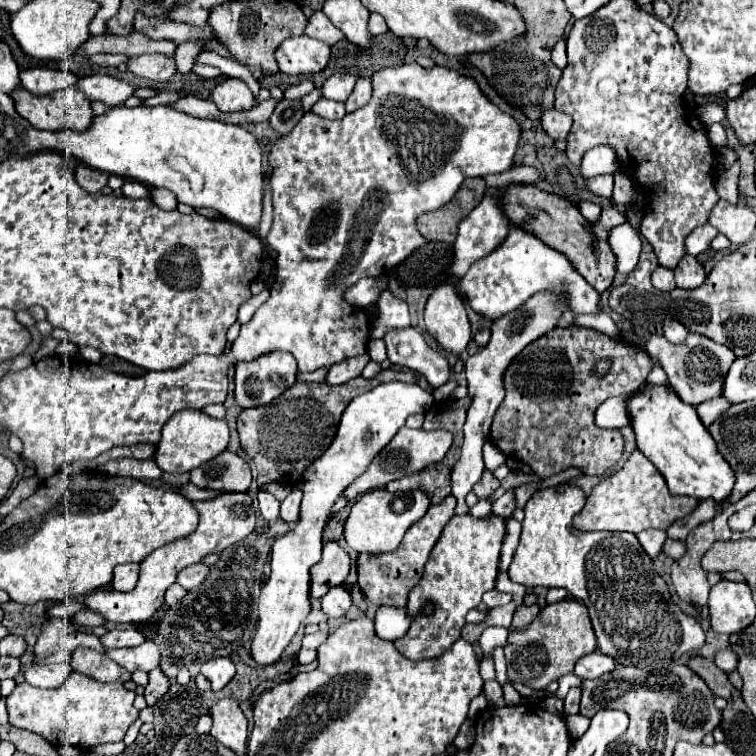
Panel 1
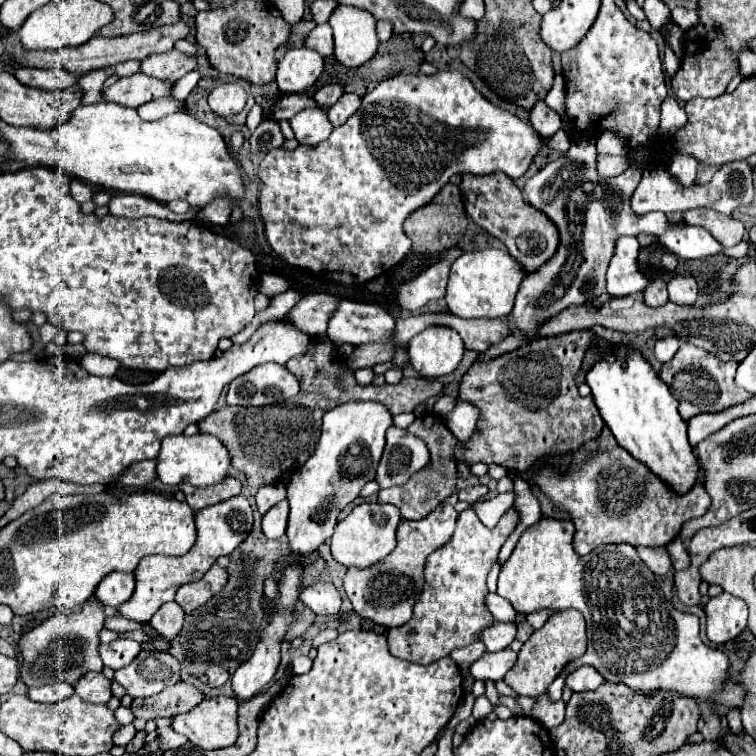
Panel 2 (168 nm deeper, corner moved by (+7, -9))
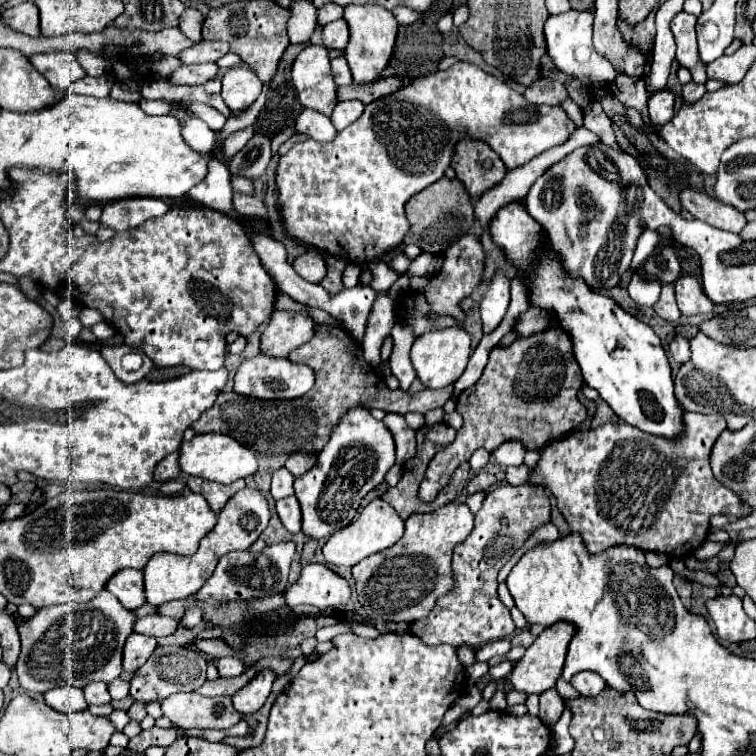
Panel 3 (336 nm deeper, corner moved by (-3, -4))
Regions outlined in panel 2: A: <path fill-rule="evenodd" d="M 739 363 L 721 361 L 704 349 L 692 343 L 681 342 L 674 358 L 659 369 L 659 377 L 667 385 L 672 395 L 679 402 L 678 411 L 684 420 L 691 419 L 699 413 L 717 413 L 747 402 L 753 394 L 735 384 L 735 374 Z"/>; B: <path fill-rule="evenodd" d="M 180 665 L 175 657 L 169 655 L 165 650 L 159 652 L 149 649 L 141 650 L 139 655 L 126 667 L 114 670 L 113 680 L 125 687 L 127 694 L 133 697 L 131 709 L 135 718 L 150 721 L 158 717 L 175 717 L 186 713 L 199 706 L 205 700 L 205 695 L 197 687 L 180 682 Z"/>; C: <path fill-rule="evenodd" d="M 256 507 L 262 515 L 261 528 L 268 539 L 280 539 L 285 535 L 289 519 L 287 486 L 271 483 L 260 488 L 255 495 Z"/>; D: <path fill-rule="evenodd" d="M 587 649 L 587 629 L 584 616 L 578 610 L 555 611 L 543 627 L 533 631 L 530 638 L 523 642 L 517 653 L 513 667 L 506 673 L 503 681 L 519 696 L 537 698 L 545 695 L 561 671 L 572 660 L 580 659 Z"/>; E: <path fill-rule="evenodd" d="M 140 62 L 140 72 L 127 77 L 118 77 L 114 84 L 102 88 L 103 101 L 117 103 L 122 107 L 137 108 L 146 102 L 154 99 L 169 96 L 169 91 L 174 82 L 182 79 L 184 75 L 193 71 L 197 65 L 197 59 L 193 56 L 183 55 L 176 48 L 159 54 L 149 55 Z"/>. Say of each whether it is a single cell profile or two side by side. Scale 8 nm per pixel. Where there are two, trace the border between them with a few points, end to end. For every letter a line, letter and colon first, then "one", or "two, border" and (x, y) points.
A: one
B: two, border (179, 682), (166, 686), (151, 695), (133, 698)
C: two, border (286, 500), (280, 500), (262, 515)
D: one
E: two, border (140, 72), (157, 78), (173, 82)

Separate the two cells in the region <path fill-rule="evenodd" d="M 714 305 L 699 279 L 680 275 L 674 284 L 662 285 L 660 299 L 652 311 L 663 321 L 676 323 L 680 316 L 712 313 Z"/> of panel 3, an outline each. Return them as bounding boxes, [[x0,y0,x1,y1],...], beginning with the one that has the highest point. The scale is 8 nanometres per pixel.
[[673,275,715,316],[652,284,681,323]]

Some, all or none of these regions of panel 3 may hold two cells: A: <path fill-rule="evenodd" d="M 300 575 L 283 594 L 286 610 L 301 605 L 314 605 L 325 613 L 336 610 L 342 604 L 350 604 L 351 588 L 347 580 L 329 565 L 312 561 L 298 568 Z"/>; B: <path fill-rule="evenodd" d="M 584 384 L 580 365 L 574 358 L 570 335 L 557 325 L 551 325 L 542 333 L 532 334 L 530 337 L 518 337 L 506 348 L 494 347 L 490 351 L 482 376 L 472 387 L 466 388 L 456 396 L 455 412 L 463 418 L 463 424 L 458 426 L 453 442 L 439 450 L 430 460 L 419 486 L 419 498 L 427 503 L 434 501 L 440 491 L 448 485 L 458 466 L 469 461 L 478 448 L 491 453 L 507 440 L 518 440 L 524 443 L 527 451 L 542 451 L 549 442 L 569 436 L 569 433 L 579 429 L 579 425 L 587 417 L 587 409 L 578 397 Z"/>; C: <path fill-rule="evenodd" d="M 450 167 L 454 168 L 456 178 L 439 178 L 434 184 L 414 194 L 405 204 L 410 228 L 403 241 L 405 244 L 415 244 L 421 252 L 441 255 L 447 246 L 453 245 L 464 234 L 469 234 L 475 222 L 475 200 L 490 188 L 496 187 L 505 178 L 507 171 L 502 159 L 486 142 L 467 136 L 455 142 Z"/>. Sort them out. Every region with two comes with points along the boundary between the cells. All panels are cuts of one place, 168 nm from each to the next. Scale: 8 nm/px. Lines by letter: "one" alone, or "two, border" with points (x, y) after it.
A: one
B: one
C: two, border (457, 177), (465, 189), (474, 200)

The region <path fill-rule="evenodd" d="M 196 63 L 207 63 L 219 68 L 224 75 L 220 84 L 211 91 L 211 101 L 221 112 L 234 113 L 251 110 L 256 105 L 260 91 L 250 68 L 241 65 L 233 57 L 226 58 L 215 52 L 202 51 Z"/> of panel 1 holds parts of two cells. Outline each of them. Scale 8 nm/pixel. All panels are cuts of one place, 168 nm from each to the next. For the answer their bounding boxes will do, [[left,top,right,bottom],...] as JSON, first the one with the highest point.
[[196,51,260,97],[211,77,256,113]]

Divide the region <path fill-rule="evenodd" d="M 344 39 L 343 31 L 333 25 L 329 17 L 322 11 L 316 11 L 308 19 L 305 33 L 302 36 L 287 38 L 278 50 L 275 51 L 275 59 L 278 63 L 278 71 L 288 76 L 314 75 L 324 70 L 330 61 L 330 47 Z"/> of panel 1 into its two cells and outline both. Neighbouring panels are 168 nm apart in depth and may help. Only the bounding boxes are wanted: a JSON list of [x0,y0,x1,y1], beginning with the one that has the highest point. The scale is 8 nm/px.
[[305,11,344,47],[275,33,330,76]]

